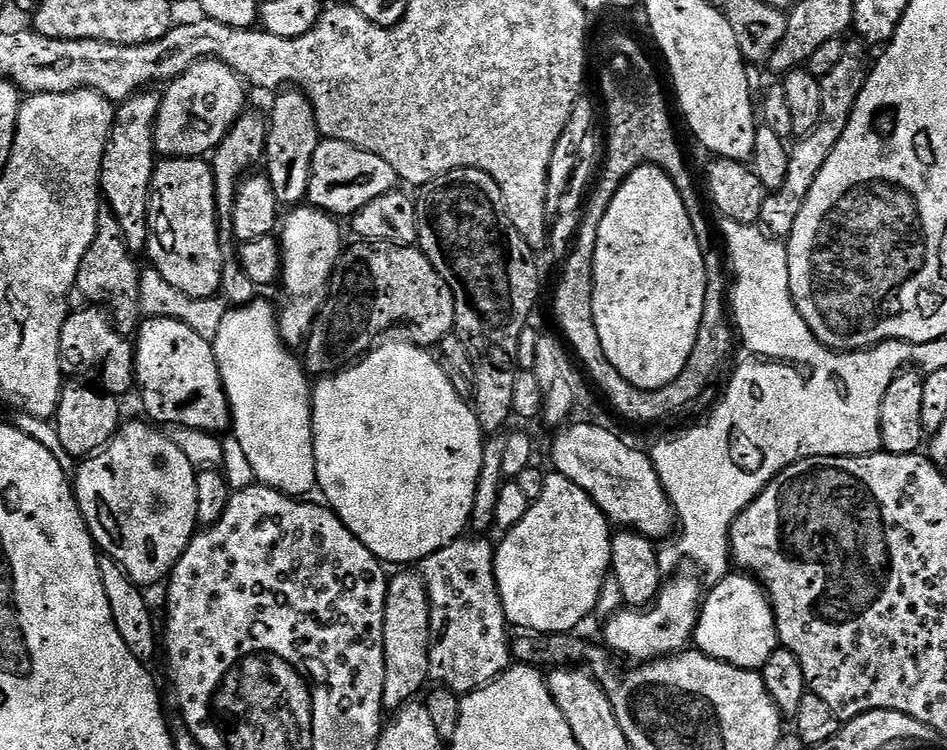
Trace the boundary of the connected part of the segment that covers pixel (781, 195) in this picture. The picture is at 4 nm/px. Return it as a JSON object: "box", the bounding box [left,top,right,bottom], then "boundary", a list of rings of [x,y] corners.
{"box":[759,39,870,238],"boundary":[[[849,39],[842,50],[842,58],[835,63],[834,70],[826,74],[820,81],[822,86],[822,118],[810,134],[799,137],[791,145],[788,157],[790,167],[786,174],[786,182],[776,192],[765,195],[762,202],[762,214],[759,223],[773,237],[787,238],[794,230],[794,222],[798,222],[798,214],[802,206],[806,206],[806,194],[810,194],[810,186],[814,186],[814,178],[826,166],[826,158],[834,154],[834,146],[838,146],[838,138],[842,138],[842,130],[846,130],[846,122],[850,122],[850,114],[854,110],[854,102],[858,102],[858,94],[868,81],[870,59],[868,60],[869,45],[859,39]]]}

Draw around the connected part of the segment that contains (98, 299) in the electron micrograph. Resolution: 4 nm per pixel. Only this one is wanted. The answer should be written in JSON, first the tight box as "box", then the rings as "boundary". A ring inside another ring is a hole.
{"box":[76,203,142,337],"boundary":[[[107,203],[100,205],[100,217],[94,234],[94,242],[90,242],[90,250],[86,250],[86,258],[82,258],[82,266],[78,266],[76,288],[86,294],[89,305],[99,306],[112,317],[112,323],[123,336],[131,337],[142,323],[140,310],[140,274],[141,265],[136,265],[137,257],[126,246],[126,238],[122,234],[122,226],[112,213]]]}

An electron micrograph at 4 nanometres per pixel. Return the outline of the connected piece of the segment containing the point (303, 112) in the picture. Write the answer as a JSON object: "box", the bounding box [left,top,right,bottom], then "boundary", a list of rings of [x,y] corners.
{"box":[264,90,321,206],"boundary":[[[280,90],[275,93],[276,101],[272,104],[272,116],[268,121],[268,145],[264,151],[264,160],[268,168],[266,175],[270,178],[270,186],[274,186],[274,194],[278,194],[281,206],[300,206],[307,201],[310,190],[310,166],[314,162],[314,150],[318,150],[321,142],[318,122],[314,118],[314,106],[310,98],[299,90]]]}

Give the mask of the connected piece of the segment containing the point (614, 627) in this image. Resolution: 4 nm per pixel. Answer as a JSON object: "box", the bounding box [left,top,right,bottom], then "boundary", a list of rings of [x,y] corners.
{"box":[603,575,702,662],"boundary":[[[695,575],[693,576],[680,576],[669,584],[667,581],[647,610],[617,612],[605,623],[608,625],[604,628],[603,643],[613,653],[616,651],[620,656],[633,656],[633,661],[636,662],[651,662],[661,656],[685,651],[693,643],[702,607],[702,591],[700,592],[702,584]]]}

